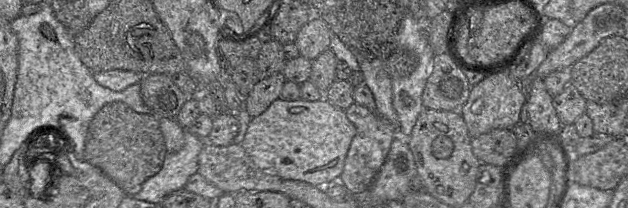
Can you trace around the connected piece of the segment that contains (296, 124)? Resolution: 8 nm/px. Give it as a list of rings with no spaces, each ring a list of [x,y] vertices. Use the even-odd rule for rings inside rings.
[[[279,98],[261,115],[252,118],[241,145],[259,169],[273,173],[282,179],[303,181],[316,187],[325,187],[339,182],[355,135],[356,128],[347,118],[345,110],[324,98],[318,101],[303,99],[288,101]]]

